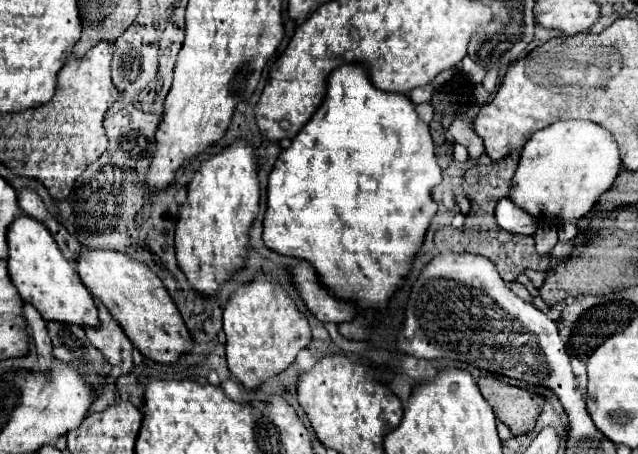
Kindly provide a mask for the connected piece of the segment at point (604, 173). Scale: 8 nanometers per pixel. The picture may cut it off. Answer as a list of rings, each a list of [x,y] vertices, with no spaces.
[[[584,119],[558,121],[558,123],[548,125],[546,129],[536,131],[530,137],[530,141],[524,145],[508,197],[518,207],[522,207],[524,211],[528,211],[532,217],[536,217],[540,221],[580,219],[594,207],[598,197],[612,187],[612,183],[616,181],[616,177],[620,173],[620,167],[622,167],[620,147],[608,129],[604,129],[598,123],[584,121]]]

